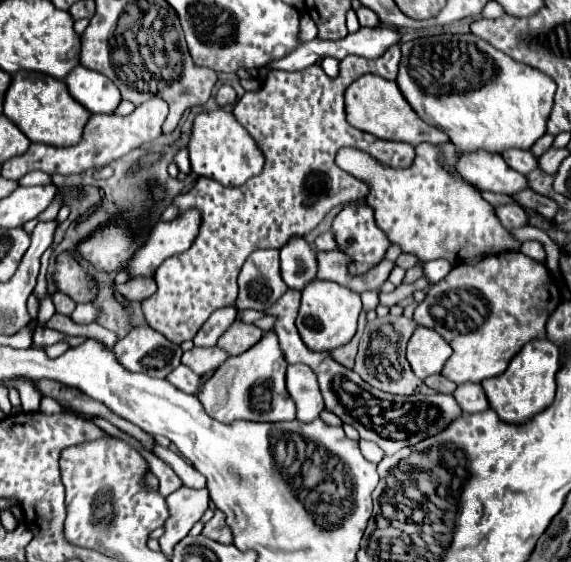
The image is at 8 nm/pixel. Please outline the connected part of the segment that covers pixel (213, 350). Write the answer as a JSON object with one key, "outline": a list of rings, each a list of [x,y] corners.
{"outline":[[[192,347],[182,355],[182,363],[200,377],[214,371],[224,359],[228,359],[228,355],[220,347]]]}

